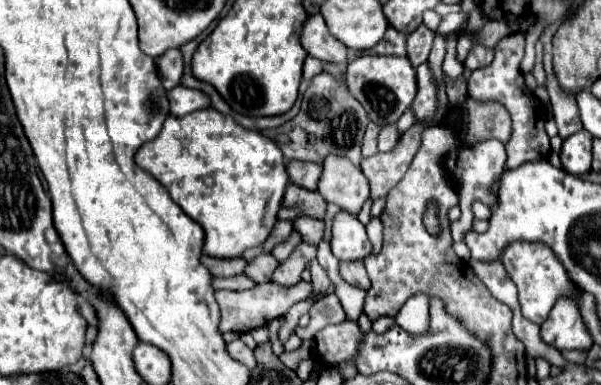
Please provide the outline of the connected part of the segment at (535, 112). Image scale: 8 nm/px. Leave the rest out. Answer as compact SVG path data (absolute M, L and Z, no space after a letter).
M511 34L503 38L495 50L495 60L479 70L473 70L469 76L469 96L475 100L497 100L501 102L513 120L513 132L509 142L505 144L507 150L507 162L505 168L517 168L525 162L545 158L549 148L549 136L545 134L545 108L541 100L525 86L523 74L519 70L519 62L523 58L525 48L525 36L523 34Z

